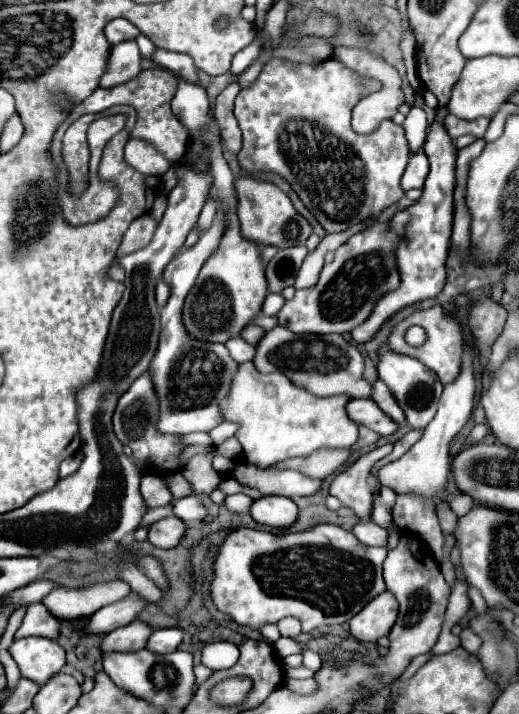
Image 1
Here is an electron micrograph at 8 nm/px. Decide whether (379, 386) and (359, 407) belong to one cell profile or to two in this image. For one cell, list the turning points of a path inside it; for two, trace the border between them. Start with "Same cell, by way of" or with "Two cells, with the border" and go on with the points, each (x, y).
Two cells, with the border (371, 398), (372, 400), (374, 400), (374, 402), (378, 403), (378, 406), (388, 416), (390, 416), (392, 420), (395, 420), (400, 425)

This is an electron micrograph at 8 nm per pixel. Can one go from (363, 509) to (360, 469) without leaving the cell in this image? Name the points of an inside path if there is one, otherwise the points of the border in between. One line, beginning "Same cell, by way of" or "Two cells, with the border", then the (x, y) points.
Same cell, by way of (363, 489)

